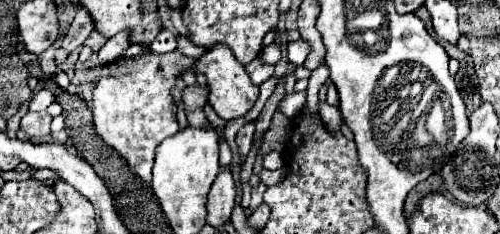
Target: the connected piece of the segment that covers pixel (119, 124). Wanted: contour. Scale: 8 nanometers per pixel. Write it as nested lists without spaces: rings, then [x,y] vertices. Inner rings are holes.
[[[179,51],[173,53],[139,53],[133,59],[117,59],[107,63],[93,89],[93,117],[95,129],[101,139],[113,147],[121,157],[127,159],[133,173],[143,181],[151,181],[151,167],[155,157],[155,147],[169,135],[179,131],[171,89],[183,69],[193,67],[195,59],[185,57]]]

